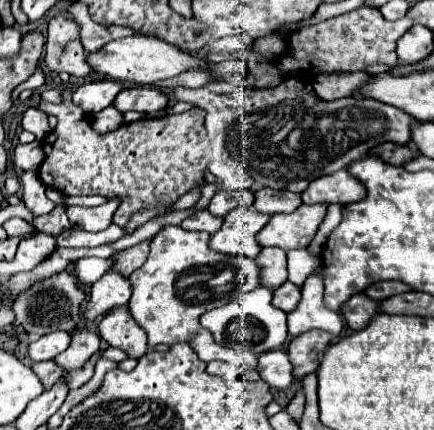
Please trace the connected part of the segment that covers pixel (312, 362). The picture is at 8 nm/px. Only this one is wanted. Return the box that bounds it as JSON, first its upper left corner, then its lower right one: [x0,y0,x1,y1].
[287,329,333,381]

